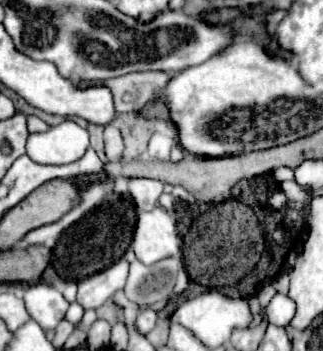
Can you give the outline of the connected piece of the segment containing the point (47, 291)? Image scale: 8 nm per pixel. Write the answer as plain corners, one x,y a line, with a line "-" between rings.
43,282
31,286
25,292
23,300
29,316
43,330
53,330
65,318
65,312
69,308
69,302
63,298
63,294
57,288

